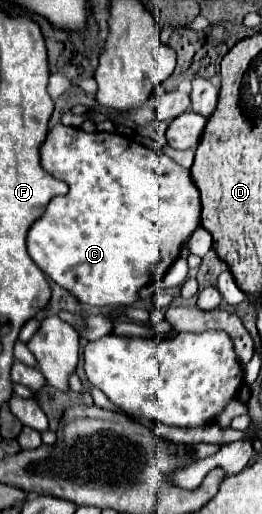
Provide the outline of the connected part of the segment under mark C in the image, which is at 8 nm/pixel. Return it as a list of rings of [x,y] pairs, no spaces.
[[[56,124],[48,132],[48,136],[40,148],[40,164],[50,176],[68,182],[70,192],[66,196],[54,196],[50,200],[46,212],[30,226],[28,254],[40,266],[40,270],[44,274],[48,274],[56,284],[60,284],[68,292],[72,292],[80,302],[86,302],[90,306],[128,306],[128,304],[132,304],[138,298],[138,290],[150,282],[150,272],[158,268],[158,276],[164,276],[164,272],[170,268],[170,264],[180,256],[180,250],[182,250],[184,242],[188,240],[188,236],[200,226],[200,192],[198,192],[198,188],[194,188],[188,170],[182,168],[180,164],[176,164],[170,156],[156,152],[148,146],[142,146],[122,134],[116,134],[116,132],[92,132],[90,134],[90,132],[84,132],[82,128]]]

